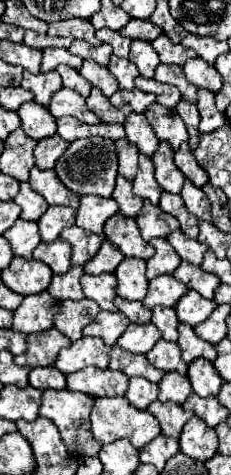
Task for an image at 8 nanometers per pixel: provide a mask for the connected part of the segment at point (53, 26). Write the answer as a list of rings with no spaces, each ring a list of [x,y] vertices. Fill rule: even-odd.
[[[66,19],[58,23],[50,23],[48,35],[50,37],[72,37],[72,39],[84,39],[90,45],[98,45],[98,39],[94,35],[94,27],[86,19]]]

